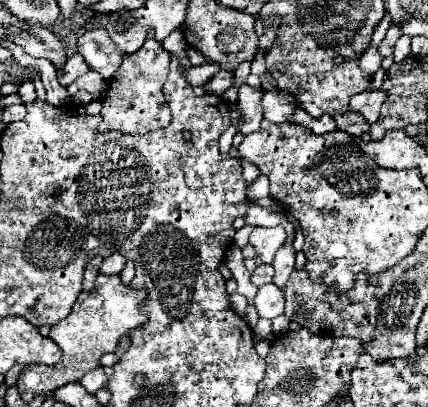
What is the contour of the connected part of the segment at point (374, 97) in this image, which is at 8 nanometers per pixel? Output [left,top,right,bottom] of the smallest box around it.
[350,90,386,124]

